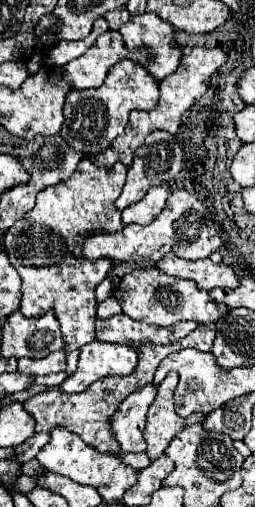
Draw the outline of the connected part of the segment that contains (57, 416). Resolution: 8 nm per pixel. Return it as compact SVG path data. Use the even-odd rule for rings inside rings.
M197 325L197 329L187 335L185 339L177 341L177 343L169 343L165 347L161 345L141 345L135 350L138 353L139 365L134 373L131 375L121 376L107 376L99 381L95 381L93 385L89 385L83 393L75 393L75 395L69 395L69 393L63 393L59 387L49 387L45 389L43 393L39 395L33 395L29 397L23 407L25 411L35 419L35 433L51 433L51 429L55 427L63 427L75 435L79 435L87 445L91 445L93 449L101 451L101 453L111 453L111 455L117 455L121 457L121 461L125 461L125 465L133 467L135 471L143 471L151 459L147 455L135 455L135 453L125 453L119 443L115 441L115 437L111 435L111 415L119 409L119 403L135 393L139 387L145 387L147 383L151 383L154 378L155 371L163 361L163 357L167 357L171 351L169 349L185 349L185 347L193 347L193 349L199 349L199 351L211 351L213 347L213 339L215 339L215 331L209 327L209 325Z

